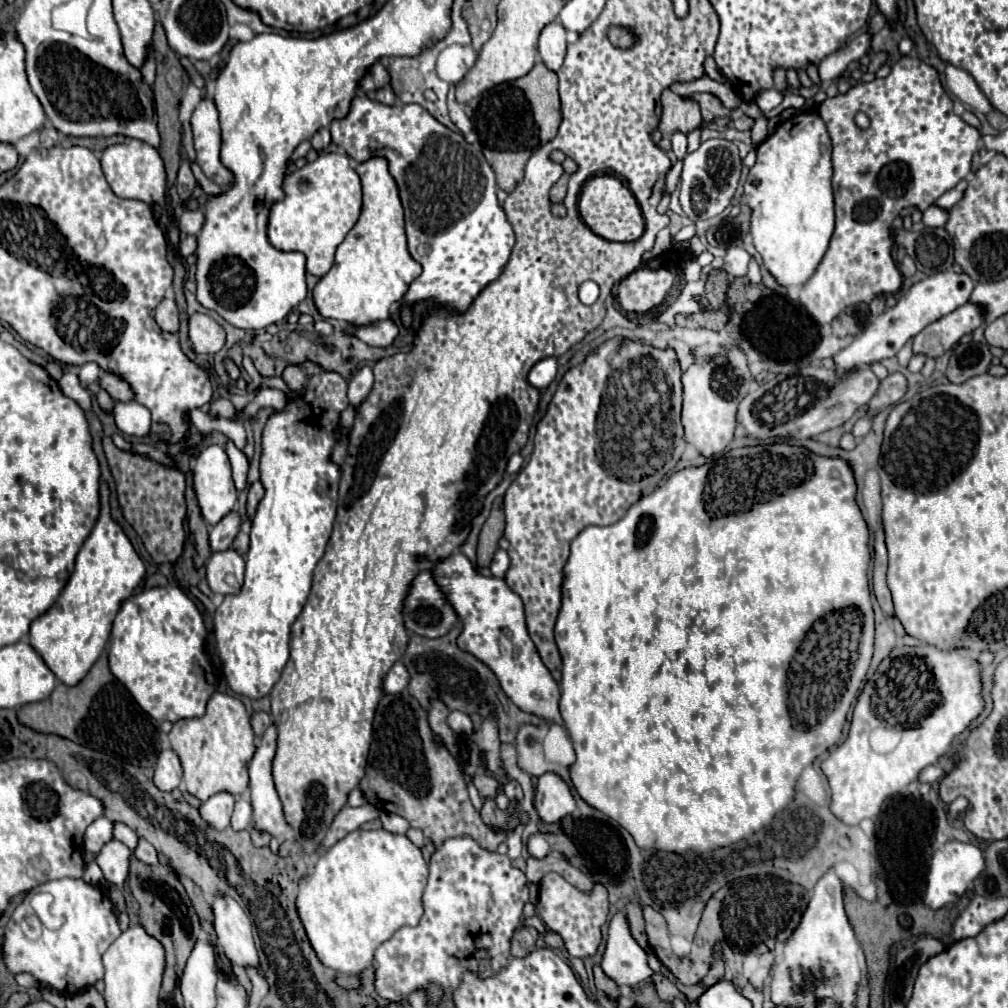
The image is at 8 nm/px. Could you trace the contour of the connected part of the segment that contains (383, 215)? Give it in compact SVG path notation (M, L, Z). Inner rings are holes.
M372 157L358 163L356 173L362 179L364 191L362 213L358 223L338 245L332 269L314 287L314 303L322 317L366 325L388 319L390 305L404 297L410 283L422 273L422 267L408 253L404 209L396 181L388 171L388 161L384 157Z

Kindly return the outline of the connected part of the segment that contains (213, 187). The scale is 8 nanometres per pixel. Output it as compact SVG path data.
M192 161L190 165L192 165L192 173L194 173L194 177L196 177L198 185L202 187L202 191L204 191L208 197L216 197L216 195L222 195L222 193L224 193L224 189L222 189L220 185L212 183L212 181L210 181L202 171L200 171L200 165L198 165L196 161Z

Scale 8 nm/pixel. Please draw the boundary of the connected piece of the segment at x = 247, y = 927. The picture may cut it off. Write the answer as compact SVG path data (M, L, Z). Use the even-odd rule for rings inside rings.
M218 893L212 903L214 929L218 945L234 965L258 967L258 953L252 939L252 921L244 909L224 893Z

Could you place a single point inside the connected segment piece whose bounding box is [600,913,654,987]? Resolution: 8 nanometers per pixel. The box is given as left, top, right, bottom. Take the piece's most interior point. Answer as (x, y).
(624, 961)

